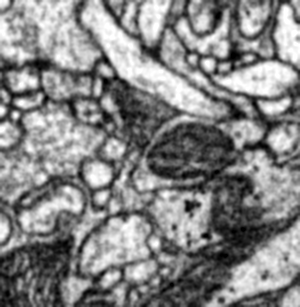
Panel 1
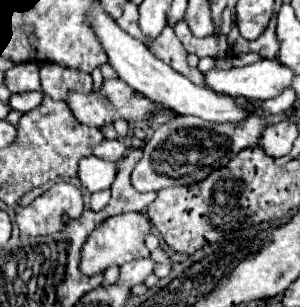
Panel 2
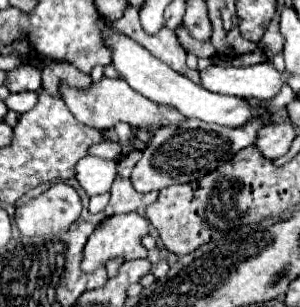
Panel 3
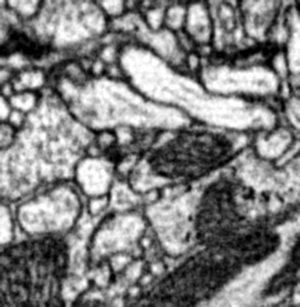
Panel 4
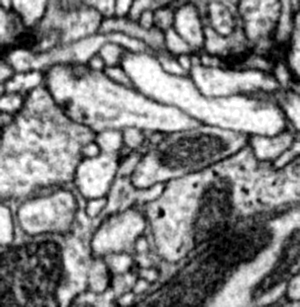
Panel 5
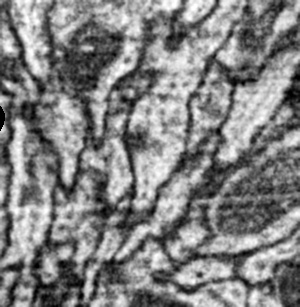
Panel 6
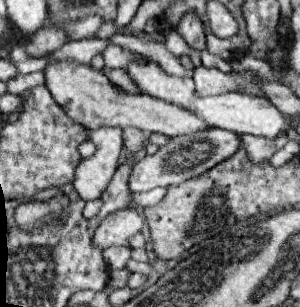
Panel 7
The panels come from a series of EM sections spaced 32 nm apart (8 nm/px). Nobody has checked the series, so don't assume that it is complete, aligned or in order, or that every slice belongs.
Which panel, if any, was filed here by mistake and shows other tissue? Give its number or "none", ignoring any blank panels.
6

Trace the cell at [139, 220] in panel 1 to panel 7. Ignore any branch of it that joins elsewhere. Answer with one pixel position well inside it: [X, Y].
[116, 231]

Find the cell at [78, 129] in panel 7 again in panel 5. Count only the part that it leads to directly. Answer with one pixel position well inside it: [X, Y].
[39, 151]

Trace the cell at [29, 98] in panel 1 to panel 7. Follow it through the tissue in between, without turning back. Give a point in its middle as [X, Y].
[9, 103]

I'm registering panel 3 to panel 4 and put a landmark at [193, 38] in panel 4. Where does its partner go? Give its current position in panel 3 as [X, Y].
[190, 39]

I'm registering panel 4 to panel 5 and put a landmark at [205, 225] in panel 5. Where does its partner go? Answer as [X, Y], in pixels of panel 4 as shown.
[204, 228]

